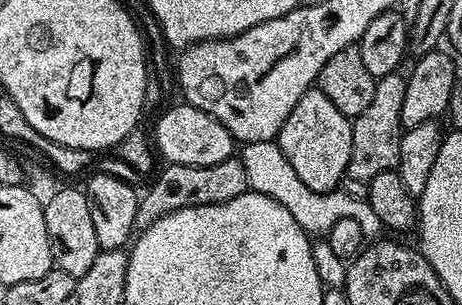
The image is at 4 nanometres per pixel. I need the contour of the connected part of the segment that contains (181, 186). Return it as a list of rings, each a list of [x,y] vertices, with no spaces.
[[[231,156],[221,163],[213,163],[209,167],[196,165],[173,165],[170,163],[158,170],[155,182],[139,198],[136,226],[140,230],[148,229],[157,219],[169,215],[173,211],[181,211],[185,207],[201,207],[213,203],[229,203],[229,199],[237,199],[237,195],[245,195],[249,191],[249,178],[245,175],[245,163],[238,156]]]

